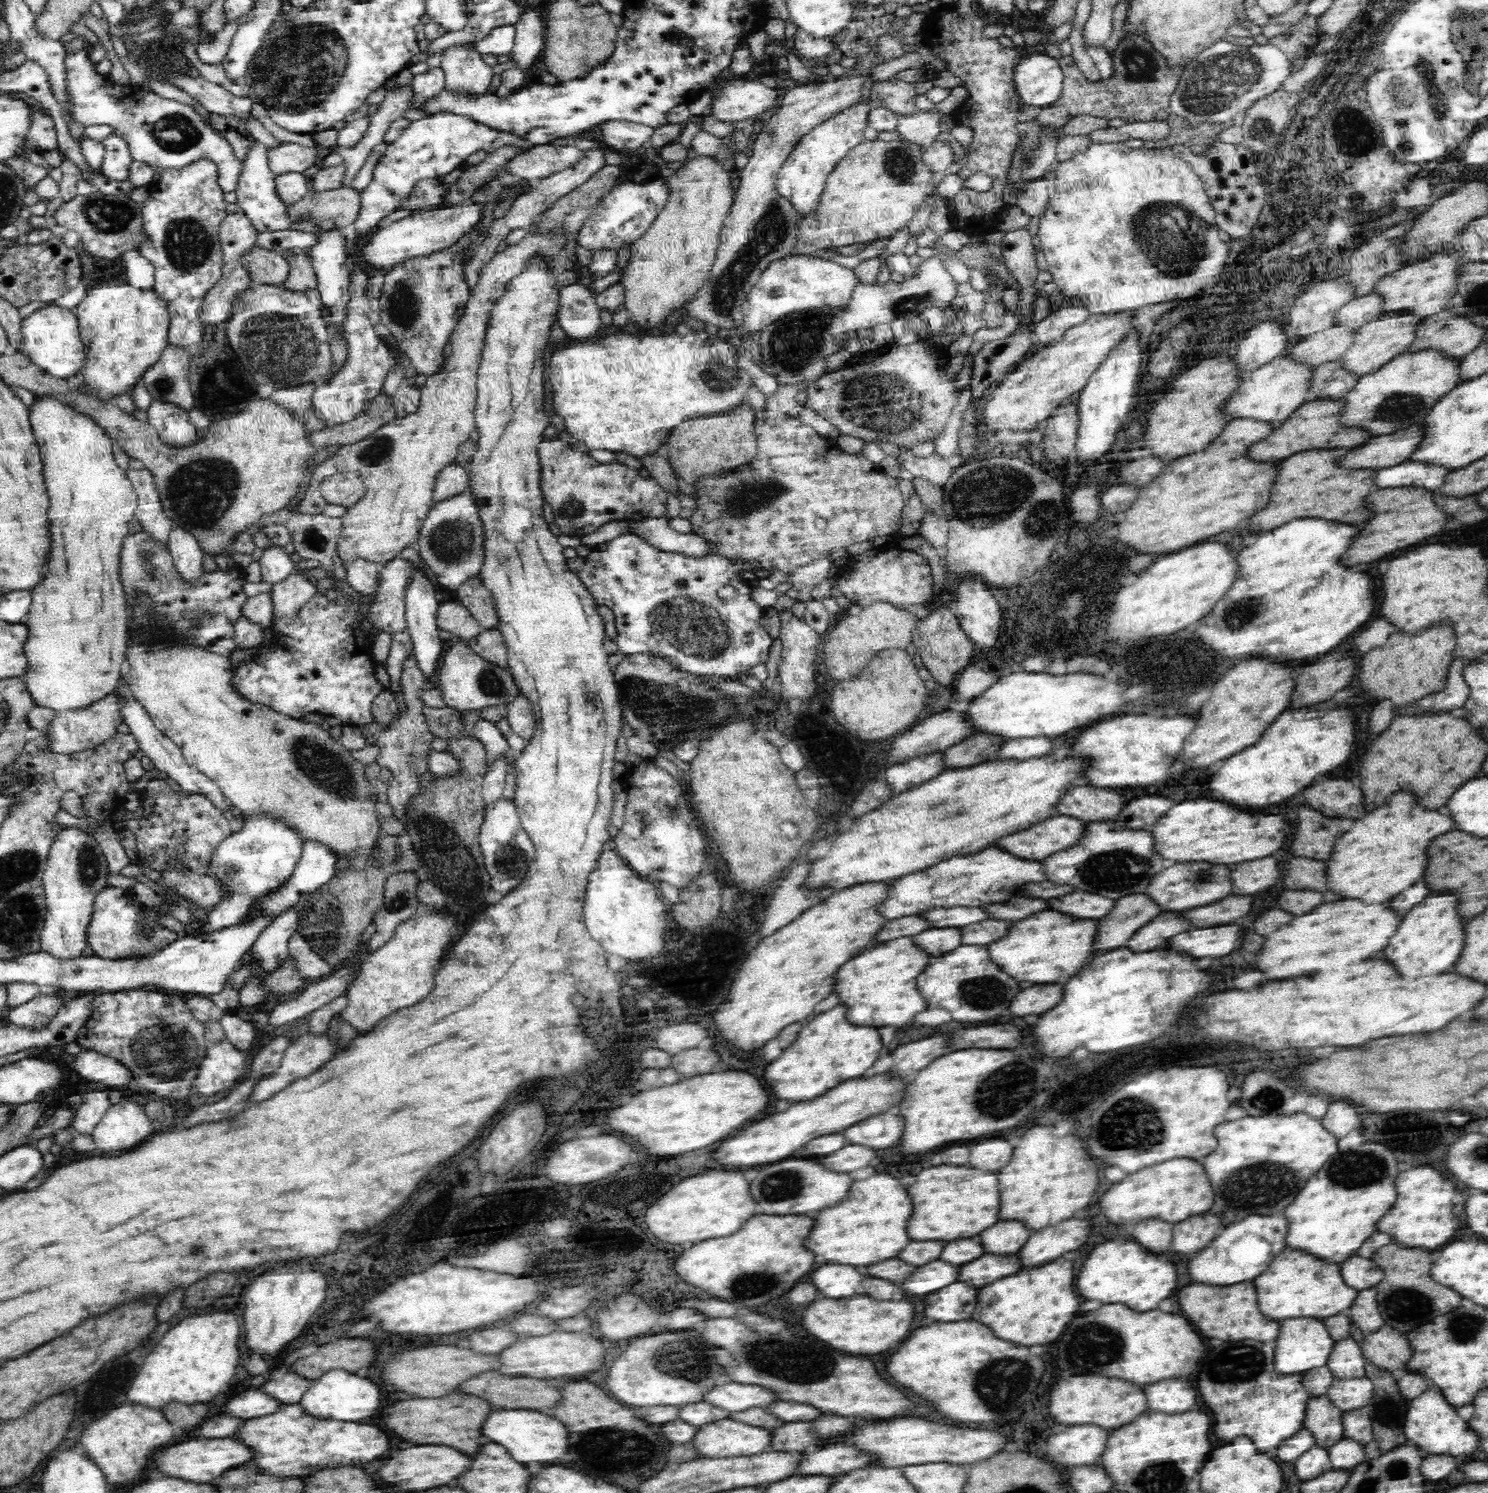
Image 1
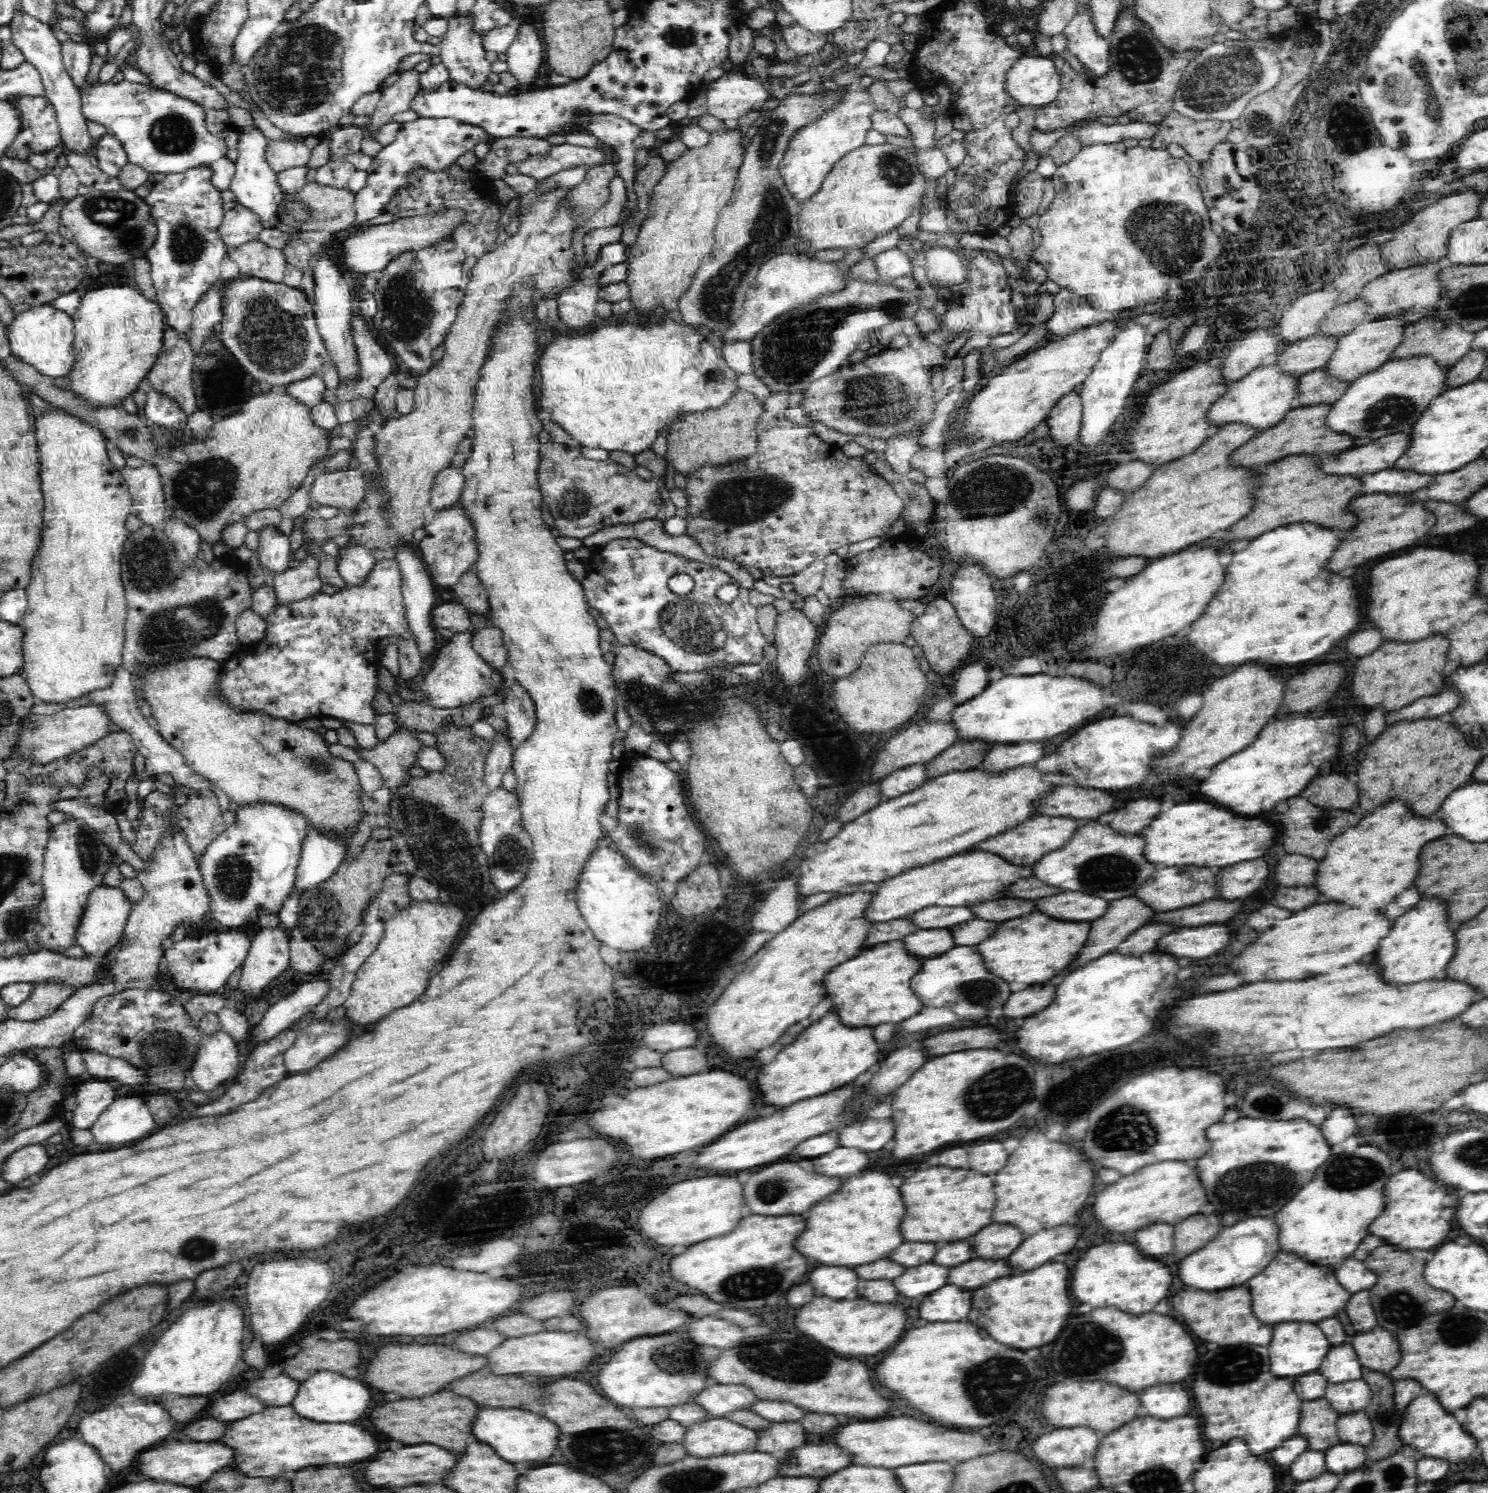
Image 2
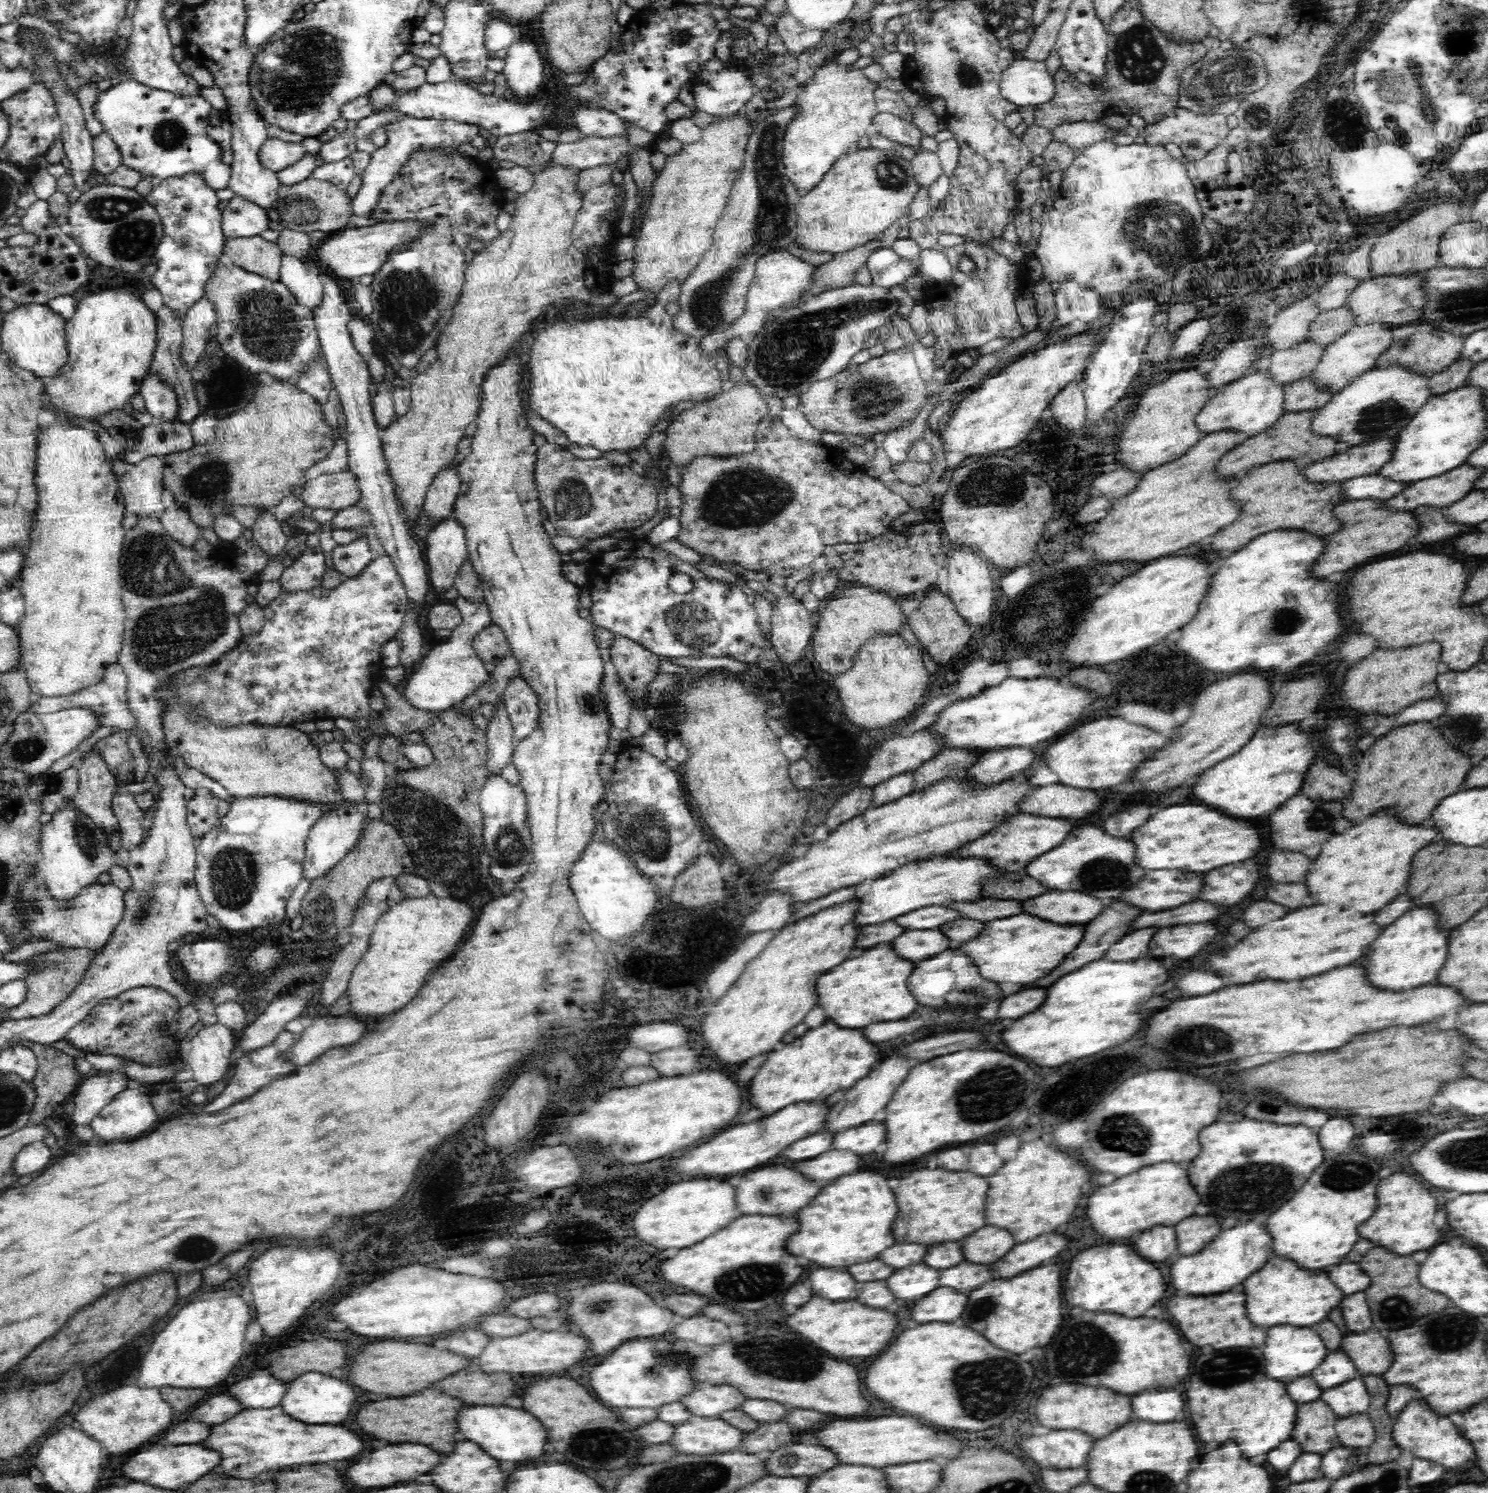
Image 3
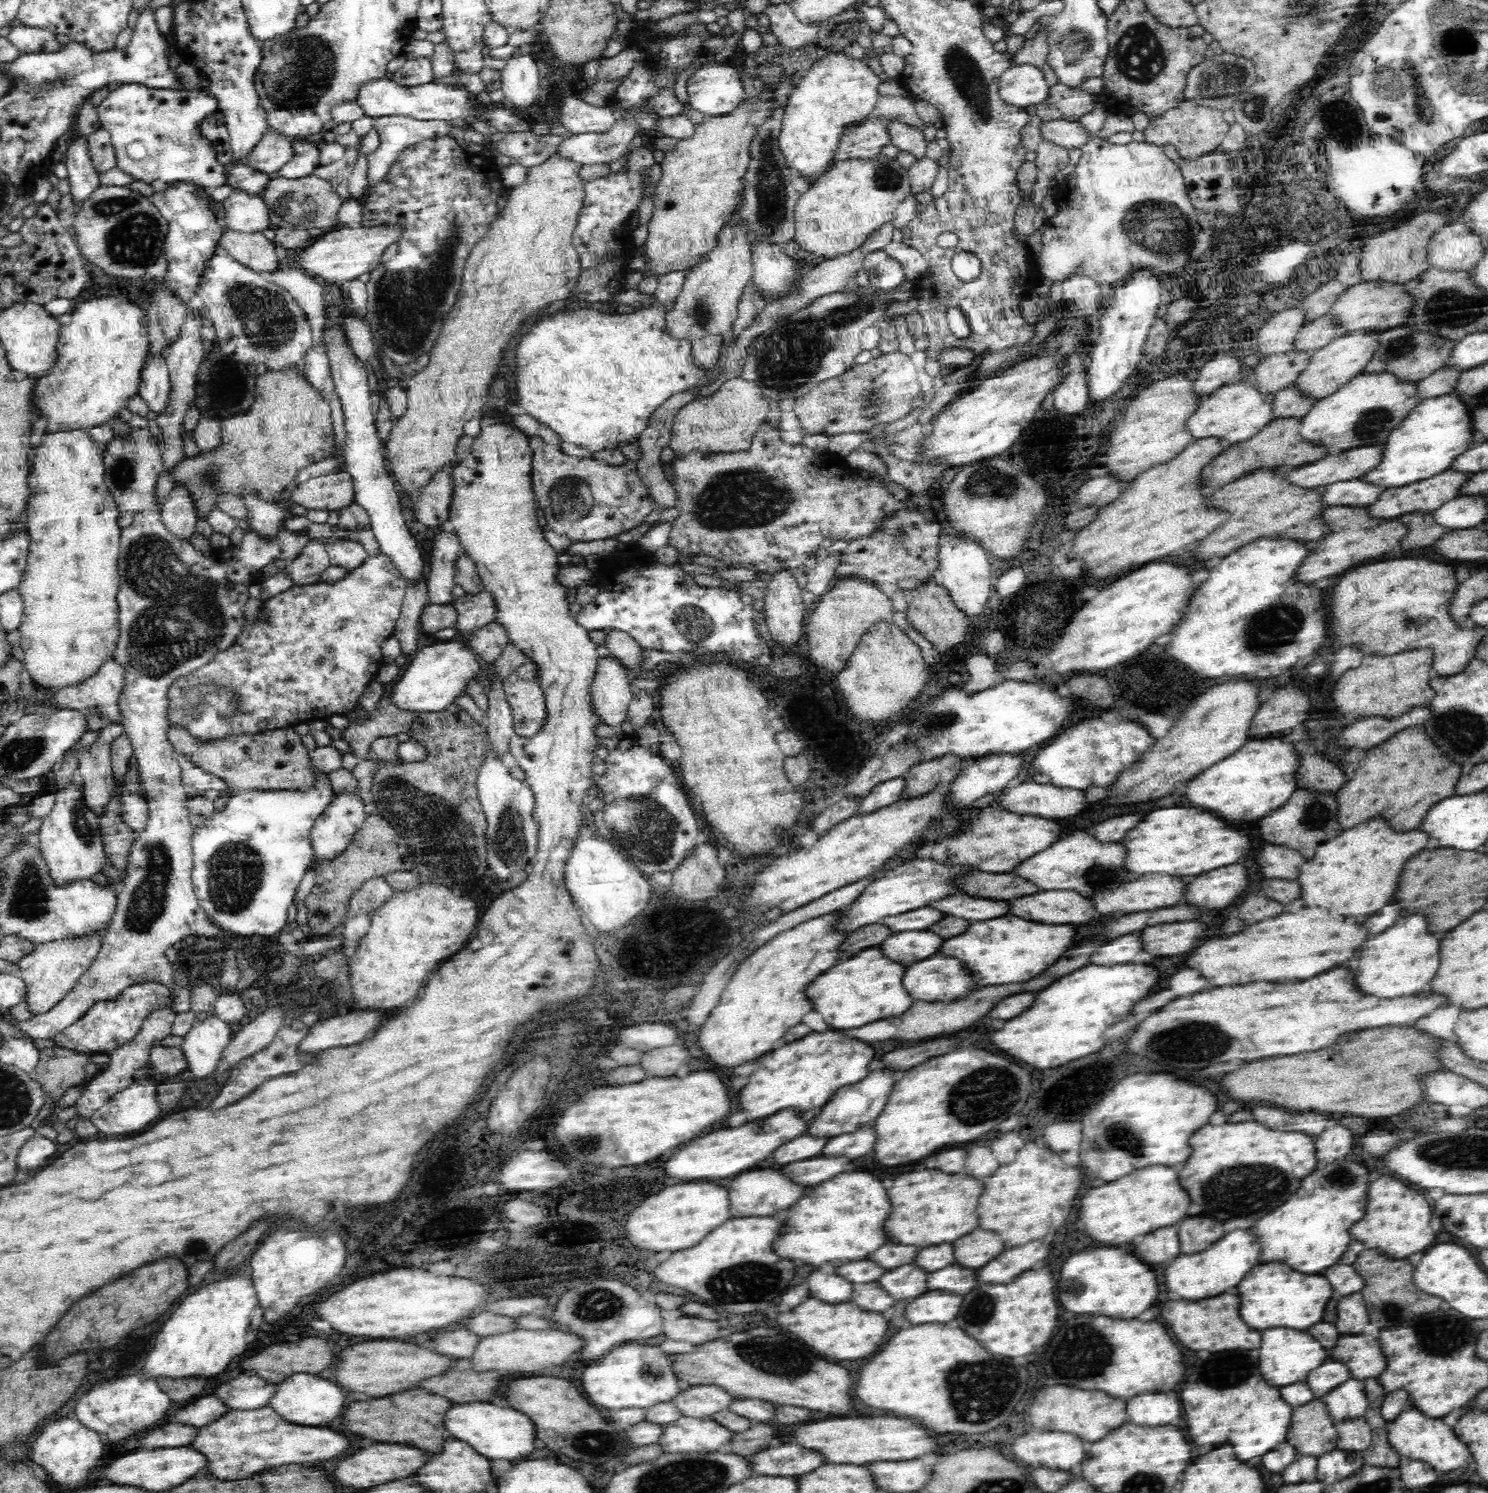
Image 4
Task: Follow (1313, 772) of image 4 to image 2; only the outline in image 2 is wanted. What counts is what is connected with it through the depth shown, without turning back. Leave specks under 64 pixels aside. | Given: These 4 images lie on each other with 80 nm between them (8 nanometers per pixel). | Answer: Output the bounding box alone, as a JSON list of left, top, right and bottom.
[1302,774,1358,810]

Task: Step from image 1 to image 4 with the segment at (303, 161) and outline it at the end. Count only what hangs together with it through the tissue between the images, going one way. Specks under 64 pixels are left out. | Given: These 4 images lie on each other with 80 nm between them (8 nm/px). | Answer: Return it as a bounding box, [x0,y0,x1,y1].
[243,130,290,175]

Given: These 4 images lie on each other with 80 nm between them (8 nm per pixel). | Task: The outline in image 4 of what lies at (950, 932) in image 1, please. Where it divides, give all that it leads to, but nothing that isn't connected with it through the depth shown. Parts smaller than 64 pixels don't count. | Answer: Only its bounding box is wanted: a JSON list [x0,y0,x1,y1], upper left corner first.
[882,930,942,966]

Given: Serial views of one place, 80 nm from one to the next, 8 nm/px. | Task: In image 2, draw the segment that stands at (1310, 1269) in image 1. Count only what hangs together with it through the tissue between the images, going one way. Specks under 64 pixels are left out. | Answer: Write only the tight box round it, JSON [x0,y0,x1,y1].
[1250,1254,1352,1324]

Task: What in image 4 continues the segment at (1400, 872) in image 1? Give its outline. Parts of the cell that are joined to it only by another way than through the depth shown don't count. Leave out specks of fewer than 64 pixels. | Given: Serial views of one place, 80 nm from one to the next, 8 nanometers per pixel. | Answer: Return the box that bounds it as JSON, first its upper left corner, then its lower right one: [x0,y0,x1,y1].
[1298,820,1428,922]

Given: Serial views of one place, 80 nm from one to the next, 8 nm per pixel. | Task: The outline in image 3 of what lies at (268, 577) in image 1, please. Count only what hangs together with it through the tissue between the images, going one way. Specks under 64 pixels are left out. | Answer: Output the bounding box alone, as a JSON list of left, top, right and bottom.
[252,509,287,562]

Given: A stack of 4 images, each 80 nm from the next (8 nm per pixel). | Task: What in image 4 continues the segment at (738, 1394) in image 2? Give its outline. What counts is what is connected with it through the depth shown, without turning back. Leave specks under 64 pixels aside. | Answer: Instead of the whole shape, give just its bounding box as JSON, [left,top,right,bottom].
[672,1386,734,1419]

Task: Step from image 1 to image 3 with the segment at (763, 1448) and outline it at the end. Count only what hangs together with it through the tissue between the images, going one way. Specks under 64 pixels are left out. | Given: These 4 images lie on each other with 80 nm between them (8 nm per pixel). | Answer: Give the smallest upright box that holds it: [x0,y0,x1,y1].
[670,1415,744,1455]

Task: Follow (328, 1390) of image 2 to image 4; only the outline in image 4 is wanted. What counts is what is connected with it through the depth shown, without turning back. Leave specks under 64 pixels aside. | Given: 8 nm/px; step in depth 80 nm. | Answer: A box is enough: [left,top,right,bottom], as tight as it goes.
[267,1373,346,1426]

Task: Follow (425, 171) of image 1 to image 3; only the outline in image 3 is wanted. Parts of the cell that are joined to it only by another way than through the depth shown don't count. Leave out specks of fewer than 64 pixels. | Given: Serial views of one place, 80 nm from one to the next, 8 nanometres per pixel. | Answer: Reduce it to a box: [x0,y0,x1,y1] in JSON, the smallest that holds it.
[352,117,483,218]

